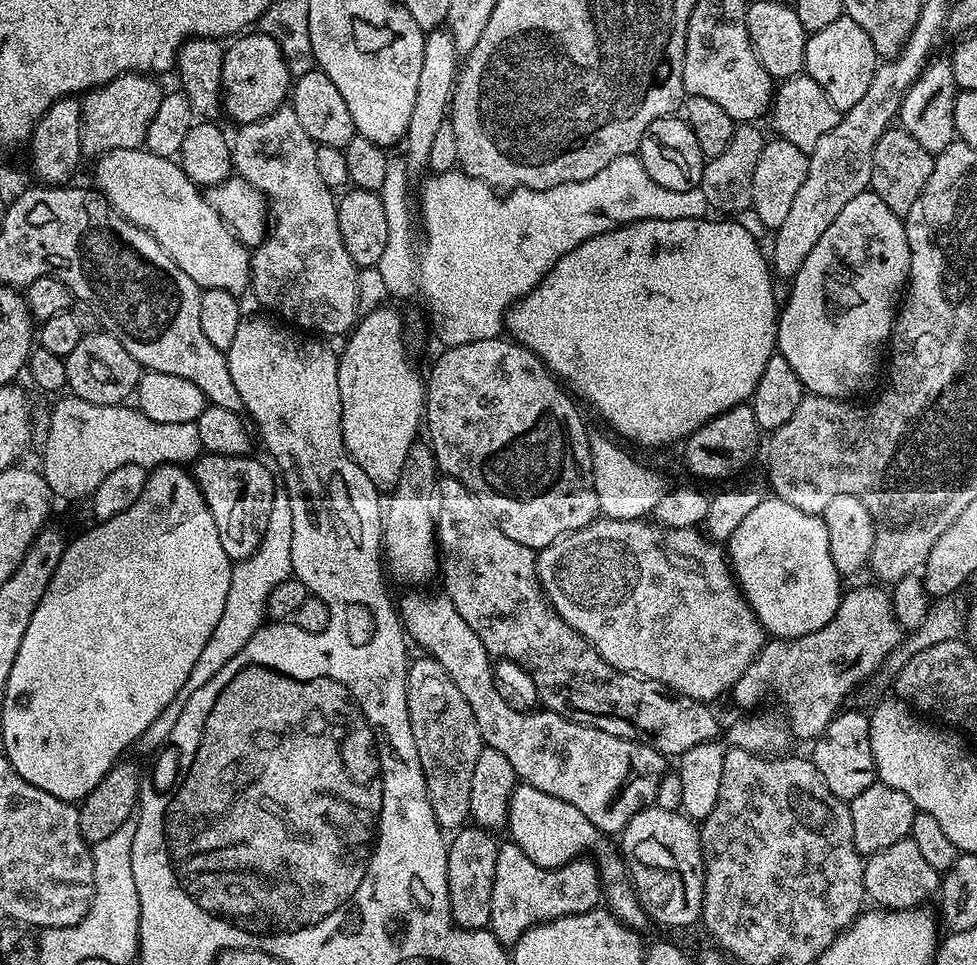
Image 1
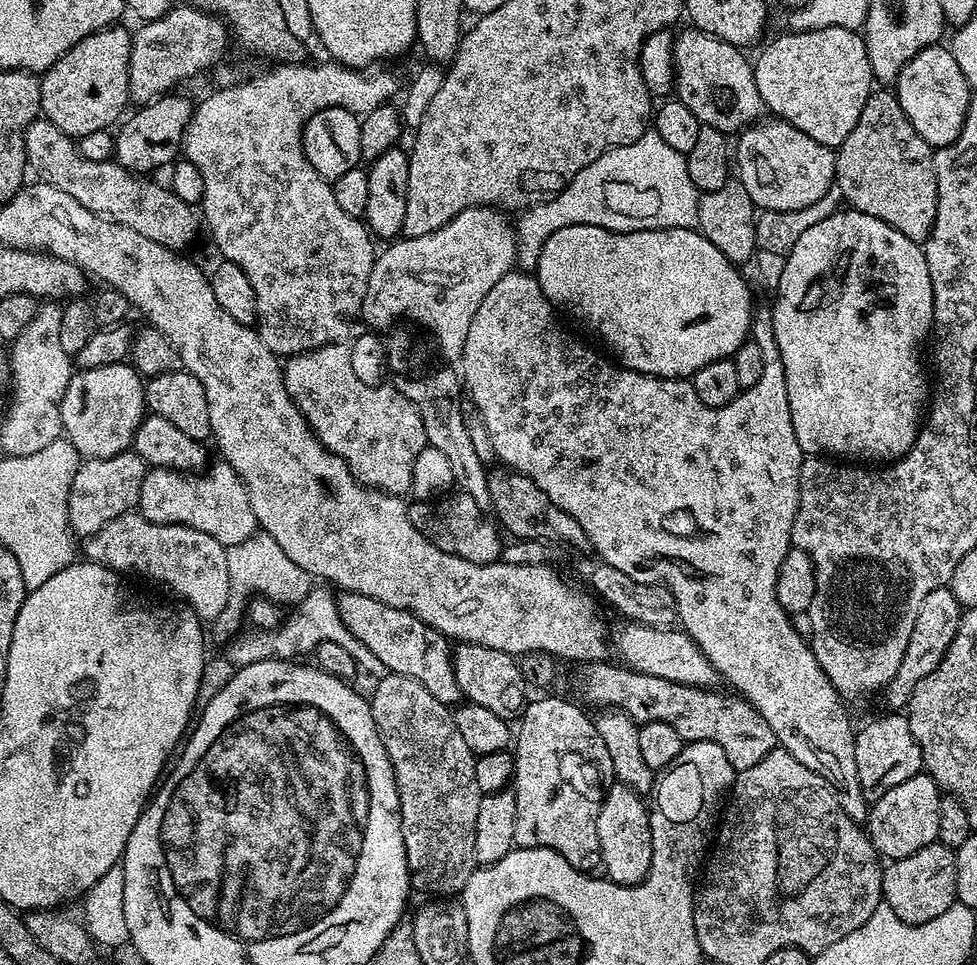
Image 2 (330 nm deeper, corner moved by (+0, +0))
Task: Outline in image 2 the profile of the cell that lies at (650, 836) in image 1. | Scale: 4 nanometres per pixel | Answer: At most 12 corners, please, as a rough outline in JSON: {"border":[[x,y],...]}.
{"border":[[616,782],[598,810],[602,868],[615,884],[646,878],[650,808]]}

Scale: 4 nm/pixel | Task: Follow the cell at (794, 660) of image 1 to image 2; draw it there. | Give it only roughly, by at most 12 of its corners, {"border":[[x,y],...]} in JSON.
{"border":[[947,586],[918,606],[902,666],[886,689],[903,709],[942,662],[961,615]]}

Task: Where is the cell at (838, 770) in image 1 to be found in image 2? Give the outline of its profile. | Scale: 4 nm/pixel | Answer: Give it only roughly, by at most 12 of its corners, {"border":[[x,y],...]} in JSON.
{"border":[[907,715],[856,732],[858,782],[870,802],[924,766]]}

